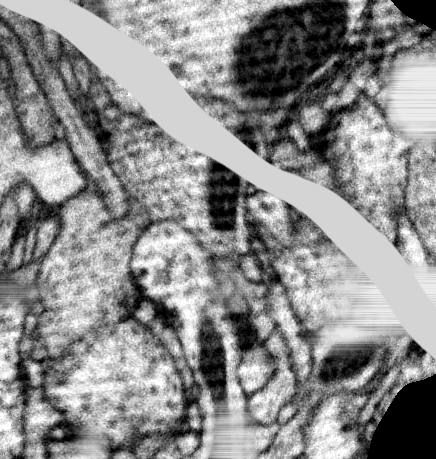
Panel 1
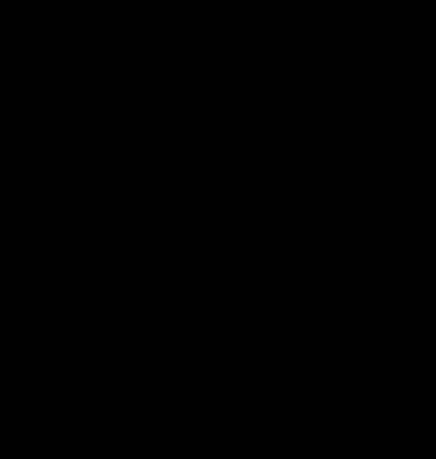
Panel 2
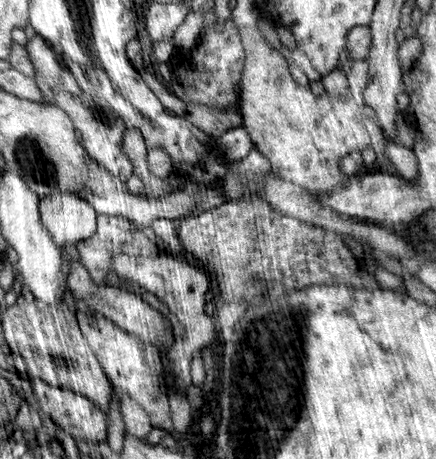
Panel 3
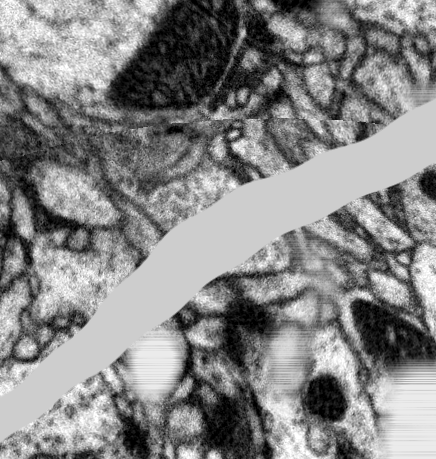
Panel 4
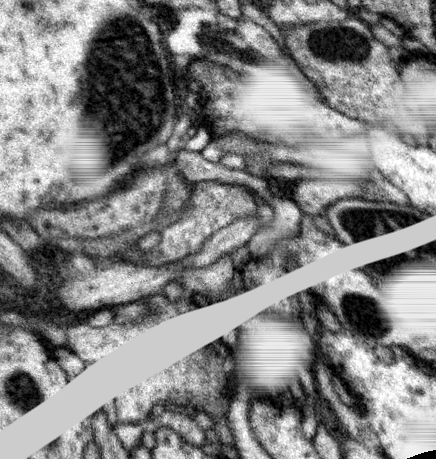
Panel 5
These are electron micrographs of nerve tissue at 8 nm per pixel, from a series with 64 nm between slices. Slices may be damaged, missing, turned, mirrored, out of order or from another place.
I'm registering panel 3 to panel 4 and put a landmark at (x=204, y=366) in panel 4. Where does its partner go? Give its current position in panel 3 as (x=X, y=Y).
(x=225, y=115)

